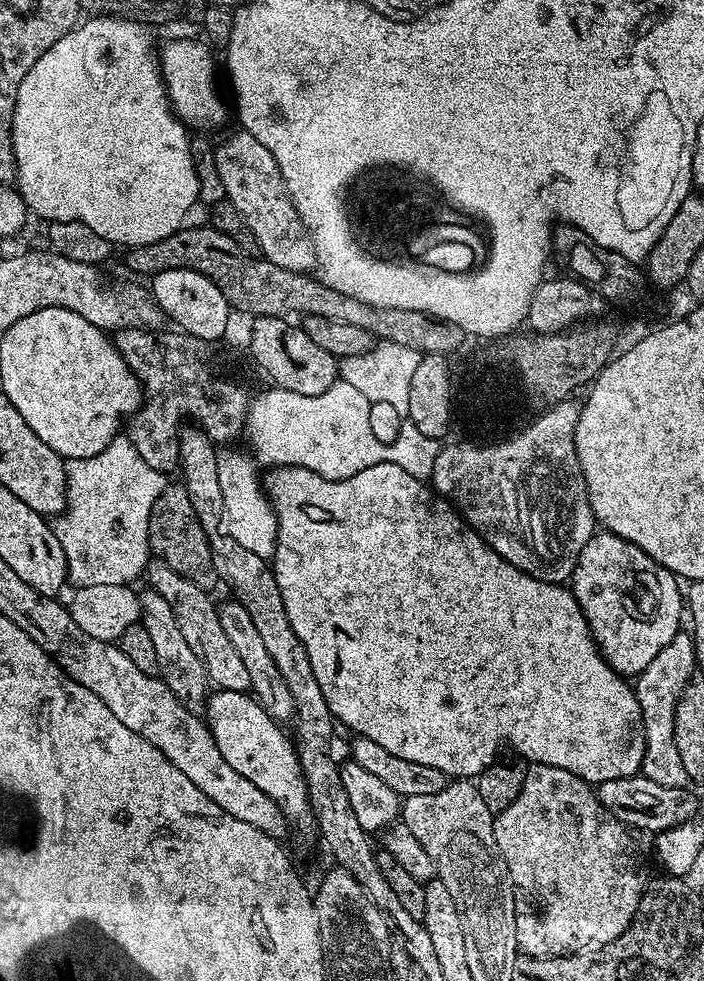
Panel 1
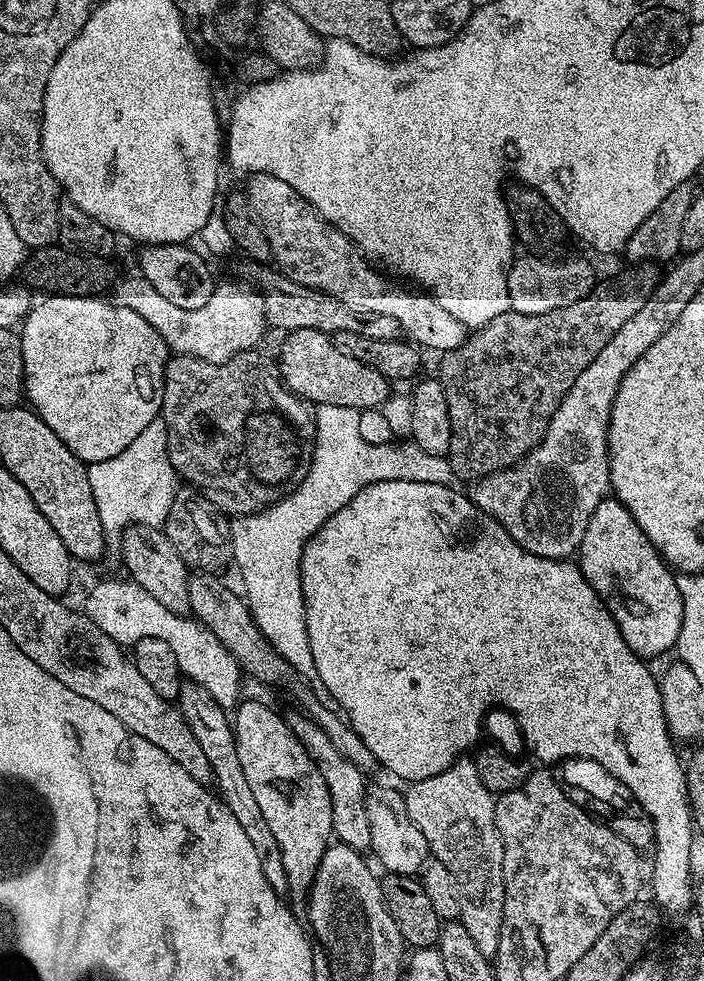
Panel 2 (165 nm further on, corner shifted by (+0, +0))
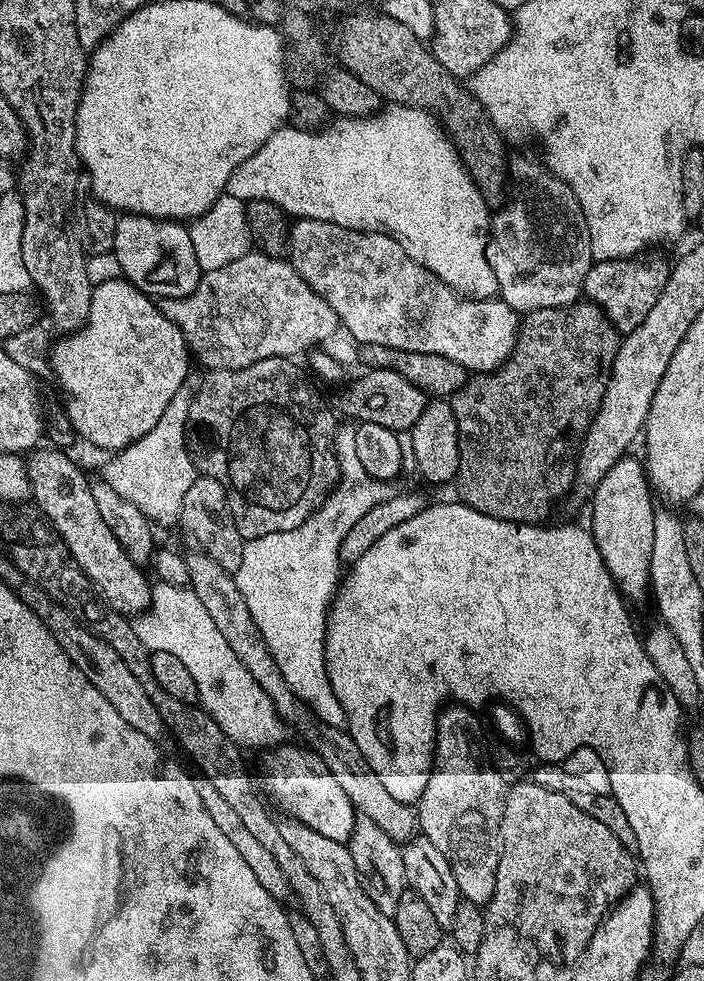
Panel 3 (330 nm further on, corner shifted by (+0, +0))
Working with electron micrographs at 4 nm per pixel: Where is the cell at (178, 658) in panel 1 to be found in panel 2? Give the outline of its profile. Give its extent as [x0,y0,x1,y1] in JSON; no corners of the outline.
[178,682,288,893]

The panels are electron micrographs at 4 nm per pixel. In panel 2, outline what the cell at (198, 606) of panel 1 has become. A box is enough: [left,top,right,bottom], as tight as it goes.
[118,524,191,614]

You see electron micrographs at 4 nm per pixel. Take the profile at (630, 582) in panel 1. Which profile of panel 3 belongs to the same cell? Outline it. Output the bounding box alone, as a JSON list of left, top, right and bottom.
[590,454,657,601]

